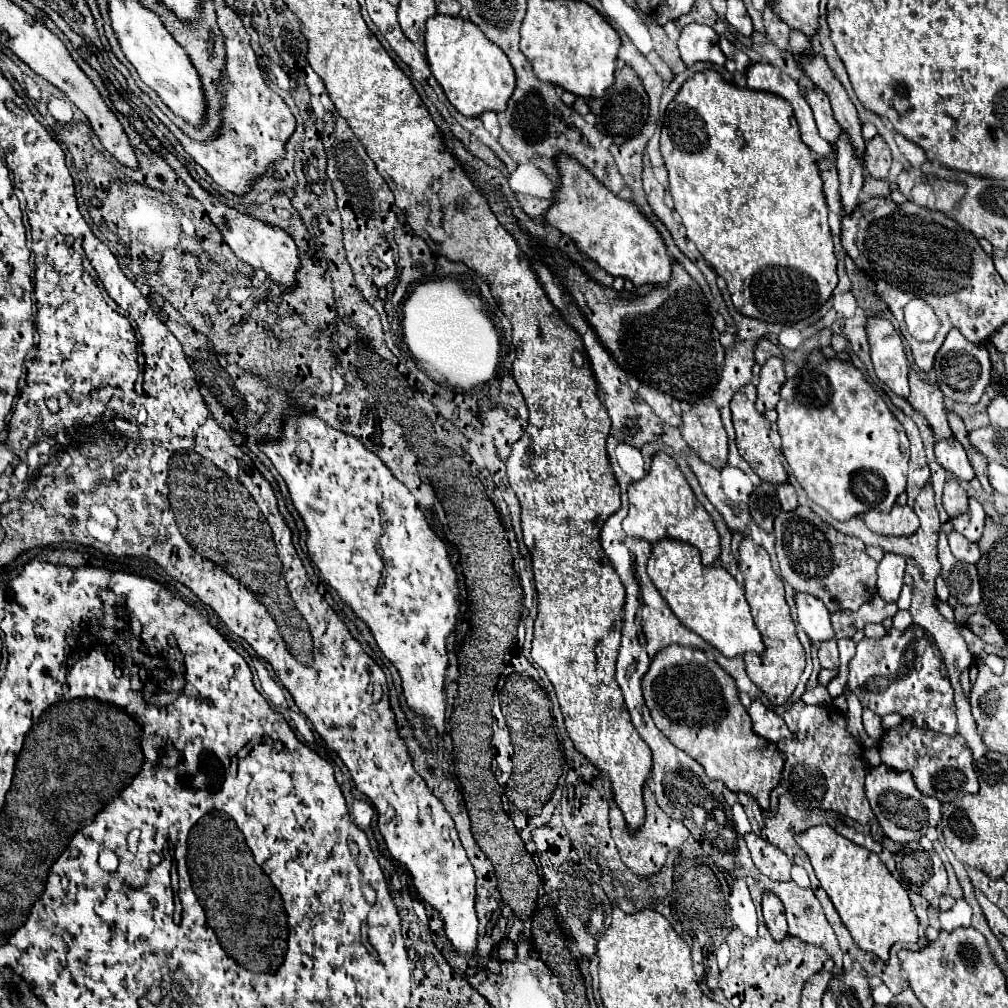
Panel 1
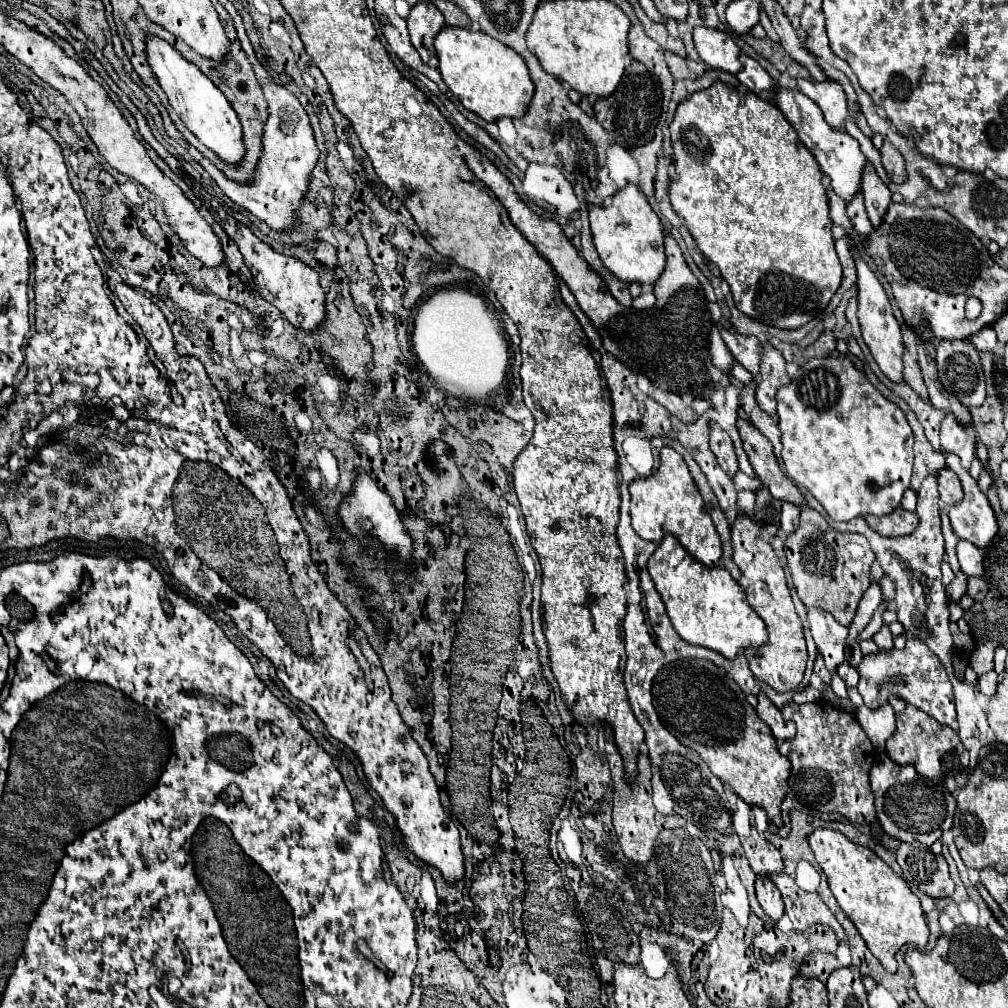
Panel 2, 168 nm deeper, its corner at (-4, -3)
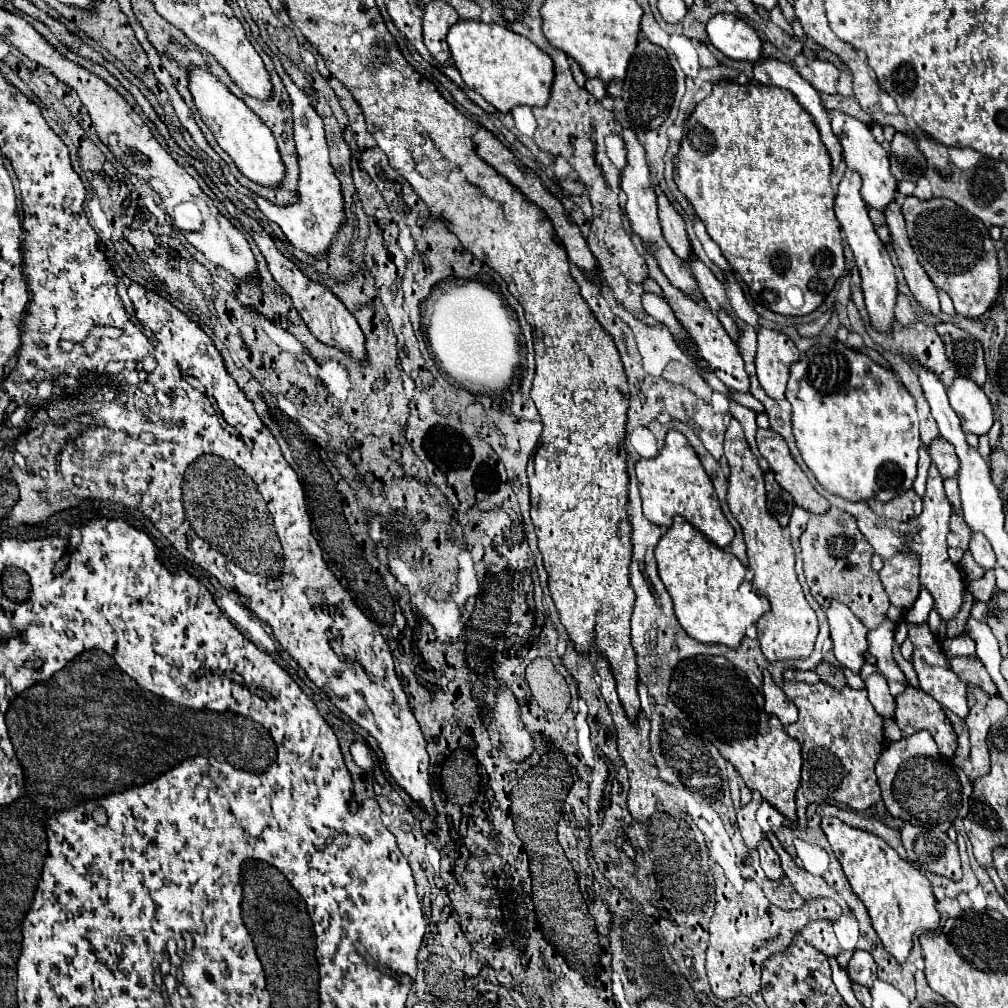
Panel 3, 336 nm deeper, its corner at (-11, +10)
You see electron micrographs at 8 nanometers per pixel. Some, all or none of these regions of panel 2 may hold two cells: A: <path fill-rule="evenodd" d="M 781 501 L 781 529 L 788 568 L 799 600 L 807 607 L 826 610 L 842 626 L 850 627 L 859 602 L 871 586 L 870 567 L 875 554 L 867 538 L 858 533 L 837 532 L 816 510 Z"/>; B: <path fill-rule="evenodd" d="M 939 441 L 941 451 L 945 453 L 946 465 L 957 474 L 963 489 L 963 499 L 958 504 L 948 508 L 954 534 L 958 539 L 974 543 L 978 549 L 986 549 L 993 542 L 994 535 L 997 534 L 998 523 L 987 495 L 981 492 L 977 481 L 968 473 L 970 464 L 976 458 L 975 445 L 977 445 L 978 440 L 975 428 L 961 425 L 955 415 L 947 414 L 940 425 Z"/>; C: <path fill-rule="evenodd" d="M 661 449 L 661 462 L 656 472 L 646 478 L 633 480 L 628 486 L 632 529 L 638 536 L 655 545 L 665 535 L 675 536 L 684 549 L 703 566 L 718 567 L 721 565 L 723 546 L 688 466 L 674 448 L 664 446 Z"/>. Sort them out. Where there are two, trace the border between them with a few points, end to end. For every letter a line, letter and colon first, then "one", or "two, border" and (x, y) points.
A: two, border (800, 512), (796, 528), (784, 535)
B: two, border (945, 453), (953, 453), (967, 471)
C: one

